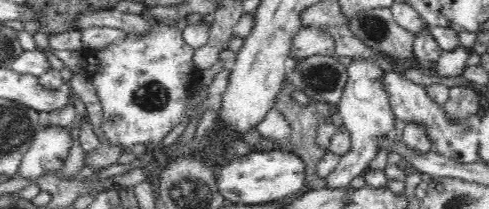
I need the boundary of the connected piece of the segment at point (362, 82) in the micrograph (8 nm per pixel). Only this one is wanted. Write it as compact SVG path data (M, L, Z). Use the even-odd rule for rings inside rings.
M355 60L348 66L348 80L340 102L338 112L343 126L350 132L352 147L342 155L336 169L324 179L325 187L339 188L349 186L353 178L367 171L369 163L379 151L379 142L395 128L396 116L389 102L389 95L383 83L386 74L374 60Z

